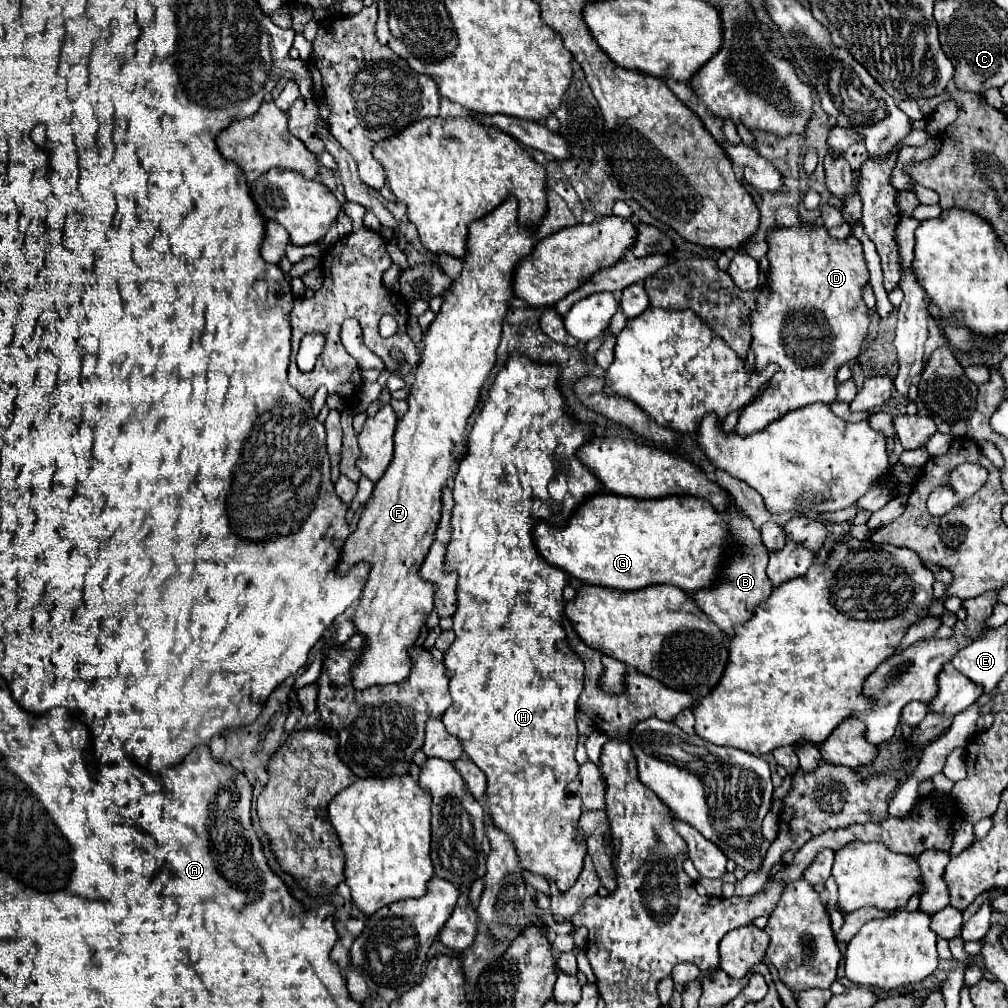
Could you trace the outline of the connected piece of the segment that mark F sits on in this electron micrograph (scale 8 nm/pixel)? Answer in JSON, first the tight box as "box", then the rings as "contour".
{"box":[336,196,534,688],"contour":[[[510,196],[496,210],[486,214],[484,218],[472,222],[468,228],[468,254],[464,258],[462,274],[452,282],[452,294],[444,296],[442,310],[432,320],[430,328],[424,334],[424,350],[422,360],[416,368],[414,382],[408,394],[408,412],[398,420],[394,434],[394,458],[386,470],[386,474],[378,480],[372,498],[368,500],[364,512],[360,514],[360,522],[356,532],[352,532],[342,546],[340,562],[336,566],[336,574],[348,574],[352,566],[358,562],[370,564],[370,572],[366,578],[364,592],[358,600],[358,608],[354,614],[354,628],[358,634],[364,634],[366,642],[360,658],[352,664],[352,686],[368,688],[374,684],[400,684],[410,672],[410,646],[420,636],[420,630],[426,624],[434,608],[434,586],[424,582],[418,576],[418,568],[428,554],[432,544],[432,534],[440,520],[440,496],[448,480],[452,478],[452,462],[462,454],[466,444],[466,424],[468,418],[480,398],[480,388],[488,378],[494,362],[496,350],[502,334],[502,320],[506,316],[506,300],[514,296],[512,292],[512,272],[516,264],[532,252],[534,240],[530,238],[532,230],[522,228],[516,220],[518,202]]]}

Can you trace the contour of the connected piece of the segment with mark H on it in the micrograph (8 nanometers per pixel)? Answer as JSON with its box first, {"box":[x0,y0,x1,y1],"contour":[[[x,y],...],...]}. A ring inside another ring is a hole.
{"box":[442,354,602,892],"contour":[[[512,354],[506,364],[502,366],[502,370],[498,372],[490,392],[488,392],[488,400],[484,404],[484,408],[478,412],[474,424],[472,424],[472,432],[468,436],[468,454],[464,456],[464,460],[460,462],[460,470],[456,474],[454,480],[454,510],[452,510],[452,536],[448,542],[448,554],[446,554],[446,570],[448,572],[458,572],[458,608],[454,618],[454,630],[456,630],[456,640],[454,644],[444,652],[444,666],[452,672],[450,678],[450,694],[452,694],[452,706],[442,714],[442,722],[446,726],[446,730],[456,736],[462,742],[462,750],[466,752],[466,756],[484,772],[486,776],[486,800],[488,800],[488,814],[492,818],[492,824],[502,830],[504,834],[508,834],[508,838],[512,840],[512,844],[516,846],[516,854],[520,858],[520,864],[524,870],[544,876],[548,882],[554,882],[558,886],[560,892],[566,892],[580,876],[582,872],[582,860],[586,856],[584,850],[584,842],[576,842],[574,840],[574,832],[578,828],[578,818],[582,814],[582,802],[580,796],[568,790],[568,784],[572,780],[576,780],[578,776],[578,768],[580,764],[574,758],[576,752],[576,740],[578,740],[578,730],[576,730],[576,702],[578,696],[584,688],[584,664],[580,662],[580,658],[568,648],[566,644],[566,632],[560,624],[560,616],[564,610],[564,598],[562,598],[562,590],[568,584],[568,573],[562,572],[562,569],[556,568],[544,561],[544,558],[534,550],[532,546],[532,528],[534,528],[534,520],[538,518],[548,518],[554,524],[564,524],[568,520],[568,516],[576,510],[576,506],[580,502],[584,502],[584,498],[588,498],[590,494],[594,494],[596,490],[602,490],[600,482],[594,478],[594,474],[576,460],[576,450],[594,434],[590,426],[586,424],[574,424],[574,418],[568,416],[566,412],[566,404],[562,394],[558,392],[558,368],[556,366],[540,366],[534,362],[528,362],[528,358]],[[560,474],[566,476],[568,480],[568,492],[564,496],[564,500],[558,504],[550,498],[548,494],[548,484],[552,480],[556,480]]]}

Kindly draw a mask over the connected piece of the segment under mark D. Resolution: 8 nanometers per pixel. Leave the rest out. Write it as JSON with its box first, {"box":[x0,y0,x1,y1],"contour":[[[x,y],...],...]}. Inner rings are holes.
{"box":[734,224,870,436],"contour":[[[798,224],[794,228],[772,230],[768,244],[768,286],[772,292],[762,292],[756,312],[752,312],[752,350],[756,354],[756,370],[762,370],[770,362],[778,364],[780,370],[770,378],[768,388],[742,410],[734,428],[740,436],[764,430],[794,408],[812,402],[834,402],[836,372],[860,354],[870,322],[868,306],[860,296],[862,286],[868,282],[868,268],[858,238],[836,240],[826,228],[812,232]]]}

